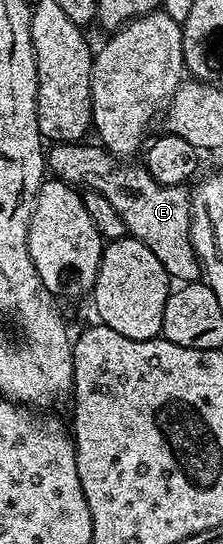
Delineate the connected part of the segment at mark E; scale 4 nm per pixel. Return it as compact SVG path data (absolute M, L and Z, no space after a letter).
M81 141L52 144L47 151L48 170L56 178L78 189L88 189L103 193L103 197L107 197L107 201L111 201L111 205L115 205L115 213L119 213L119 217L123 217L126 232L132 238L143 241L147 245L147 249L151 249L151 253L155 253L155 257L159 257L163 269L174 280L200 280L203 275L201 263L197 260L195 249L189 241L189 221L191 218L190 192L184 186L176 187L175 185L160 183L158 179L151 177L151 173L144 165L137 164L136 167L133 161L125 157L112 155L110 151L106 151L100 145L84 147L85 145Z

